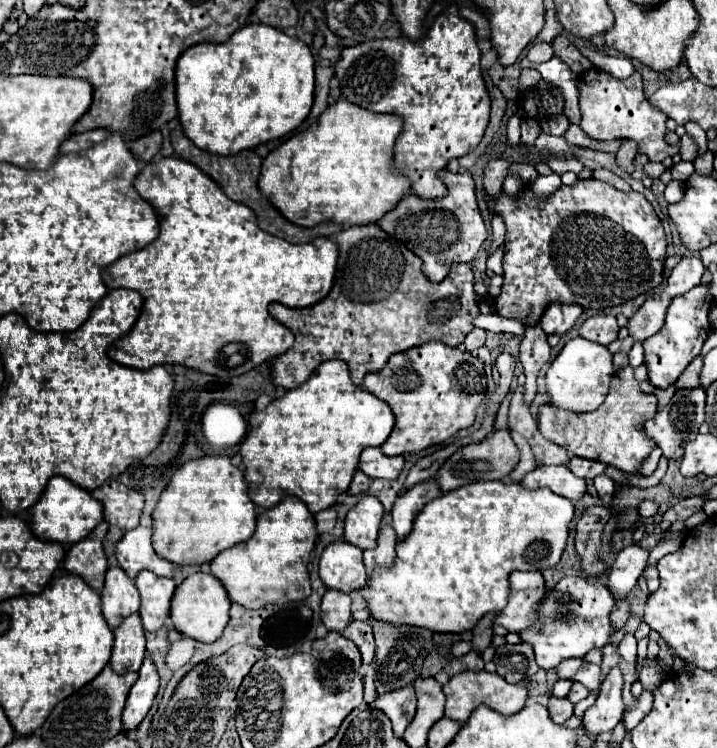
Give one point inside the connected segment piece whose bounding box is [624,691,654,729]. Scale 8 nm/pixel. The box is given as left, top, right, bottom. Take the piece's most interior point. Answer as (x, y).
(642, 708)

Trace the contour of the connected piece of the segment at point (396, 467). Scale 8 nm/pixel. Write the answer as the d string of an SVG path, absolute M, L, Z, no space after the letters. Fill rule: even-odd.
M366 447L360 455L358 469L372 479L376 477L394 479L400 475L402 465L404 465L404 457L388 457L380 451L380 447Z

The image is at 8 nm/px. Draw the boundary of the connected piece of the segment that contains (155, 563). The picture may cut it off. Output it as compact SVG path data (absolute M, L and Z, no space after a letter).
M142 525L128 531L118 541L116 557L118 557L118 565L126 571L130 579L134 579L142 569L174 579L176 571L182 569L180 565L158 557L158 553L152 547L152 527L142 527Z

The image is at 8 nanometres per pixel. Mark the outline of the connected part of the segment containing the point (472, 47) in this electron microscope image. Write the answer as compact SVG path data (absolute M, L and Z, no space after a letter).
M452 5L448 7L446 15L438 17L428 33L418 41L410 41L408 37L372 39L342 49L342 59L336 65L336 75L348 101L376 113L396 113L404 117L404 133L398 137L394 147L396 169L412 181L412 189L416 195L426 199L444 197L448 189L438 179L438 171L444 169L450 159L474 151L490 121L490 95L480 69L480 49L476 43L474 25L460 17L458 7Z

